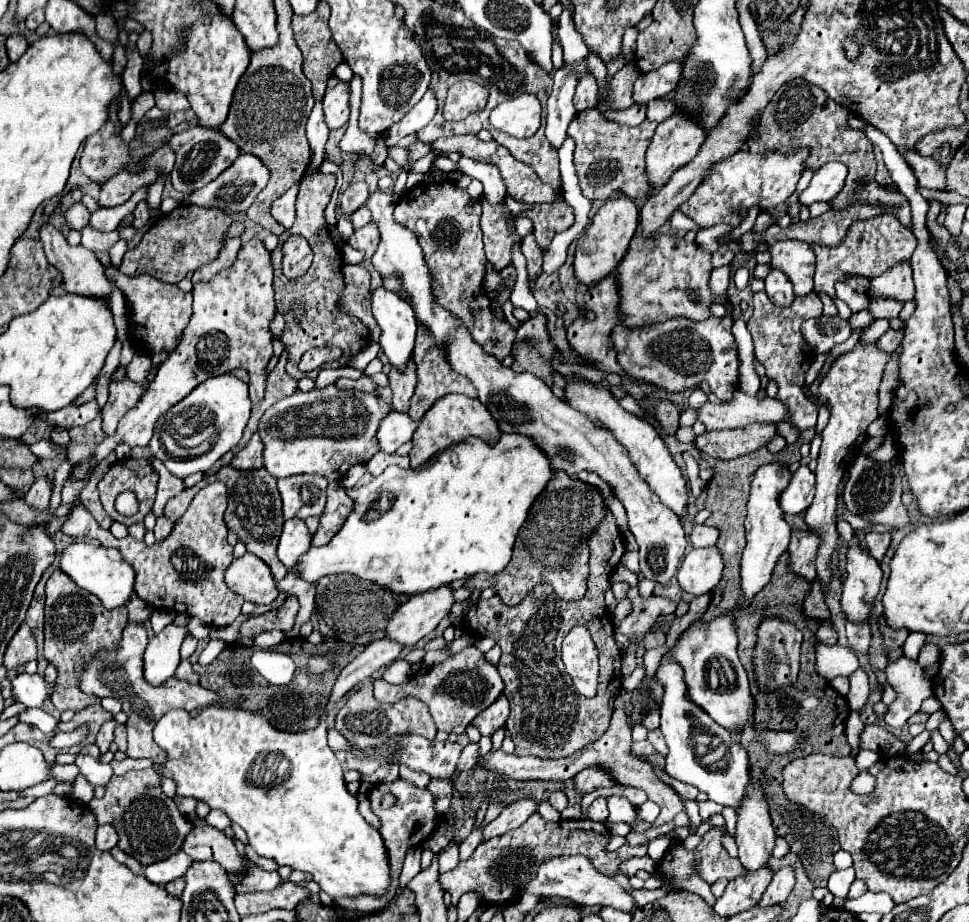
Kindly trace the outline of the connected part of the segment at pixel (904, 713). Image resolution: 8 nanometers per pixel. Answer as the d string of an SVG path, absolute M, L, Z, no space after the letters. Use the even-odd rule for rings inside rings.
M906 656L886 666L888 682L898 692L898 698L888 706L886 724L900 728L920 708L922 700L932 696L932 682L922 676L922 666Z

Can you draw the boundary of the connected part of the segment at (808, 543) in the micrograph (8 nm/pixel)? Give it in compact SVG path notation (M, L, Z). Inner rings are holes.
M792 528L792 540L790 540L790 558L792 558L792 570L806 580L812 580L816 576L816 548L820 546L820 536L816 532L798 530Z

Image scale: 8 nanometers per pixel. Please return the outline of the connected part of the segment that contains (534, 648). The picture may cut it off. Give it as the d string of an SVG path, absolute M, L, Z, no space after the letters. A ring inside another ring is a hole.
M612 512L606 514L606 520L596 528L596 532L588 538L588 546L592 550L590 554L590 576L588 576L588 592L578 602L566 602L556 596L550 598L550 586L536 586L518 606L504 606L498 596L492 596L488 600L478 600L470 606L470 612L466 614L466 628L476 630L480 636L490 636L496 640L496 644L502 648L502 658L498 662L498 672L504 680L504 694L510 702L510 716L506 722L506 728L510 730L510 736L516 744L516 754L536 754L540 758L566 758L572 756L576 750L582 750L584 746L596 742L610 724L610 716L614 710L614 698L620 692L622 686L622 674L620 674L620 650L614 642L614 624L612 616L606 610L604 594L610 590L610 574L616 564L620 564L626 548L624 538L616 526L616 520ZM576 624L582 624L592 634L596 648L600 650L600 680L598 680L598 692L594 698L582 698L574 686L572 680L560 660L560 644L564 636L574 628Z

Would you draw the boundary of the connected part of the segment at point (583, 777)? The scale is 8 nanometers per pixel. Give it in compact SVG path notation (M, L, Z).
M586 768L584 772L580 772L580 776L574 778L574 786L580 794L586 794L596 788L612 786L612 776L608 776L604 768Z

